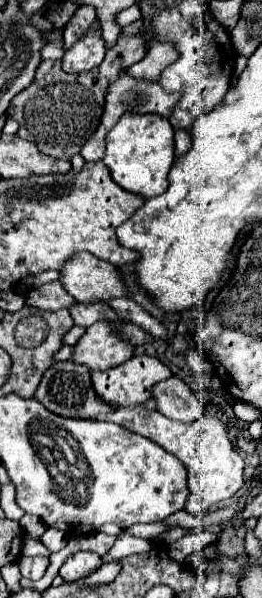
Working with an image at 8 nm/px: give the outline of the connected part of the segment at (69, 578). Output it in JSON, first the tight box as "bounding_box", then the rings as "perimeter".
{"bounding_box":[60,552,102,582],"perimeter":[[[78,552],[70,556],[60,568],[60,576],[64,582],[78,582],[90,574],[94,574],[102,566],[102,558],[96,552]]]}

